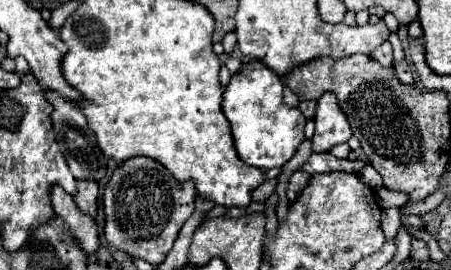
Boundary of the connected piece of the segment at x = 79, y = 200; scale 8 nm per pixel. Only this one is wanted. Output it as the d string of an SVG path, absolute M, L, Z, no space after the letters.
M91 179L77 181L77 193L75 193L73 201L77 203L79 209L83 209L85 213L95 217L95 213L97 213L97 197L99 197L99 187L97 187L95 181L91 181Z

